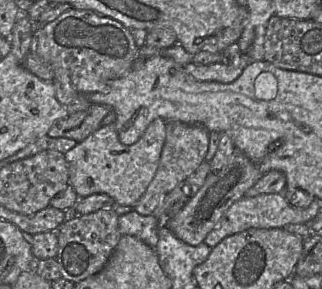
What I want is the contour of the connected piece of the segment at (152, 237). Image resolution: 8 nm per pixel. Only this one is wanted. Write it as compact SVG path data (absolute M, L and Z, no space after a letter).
M134 209L119 216L119 231L121 235L130 235L139 238L148 246L155 249L158 243L158 217L143 216Z

